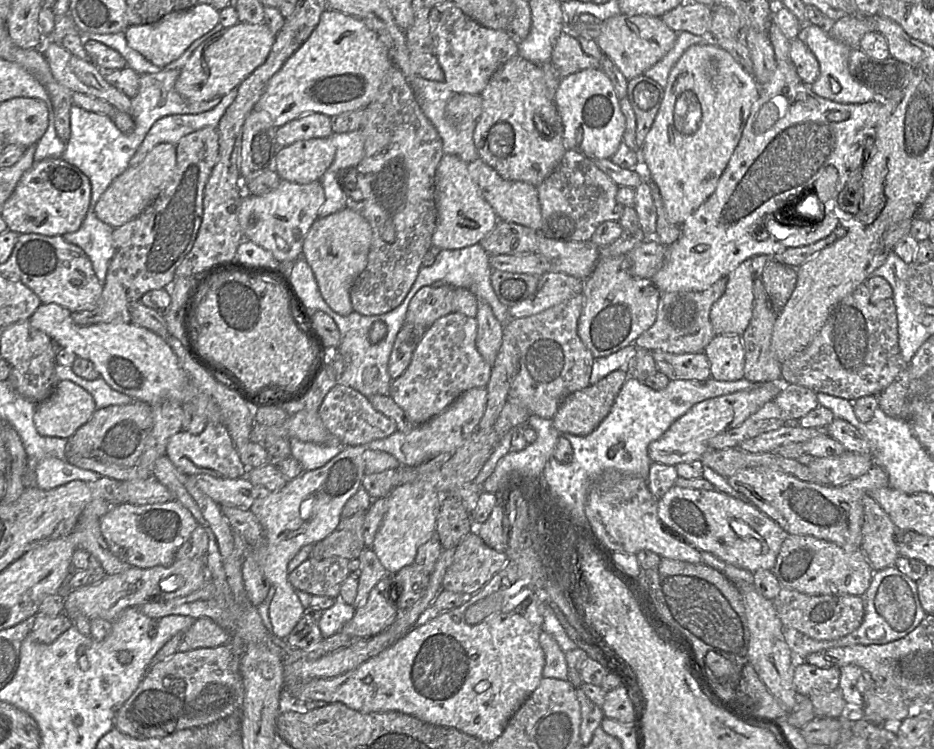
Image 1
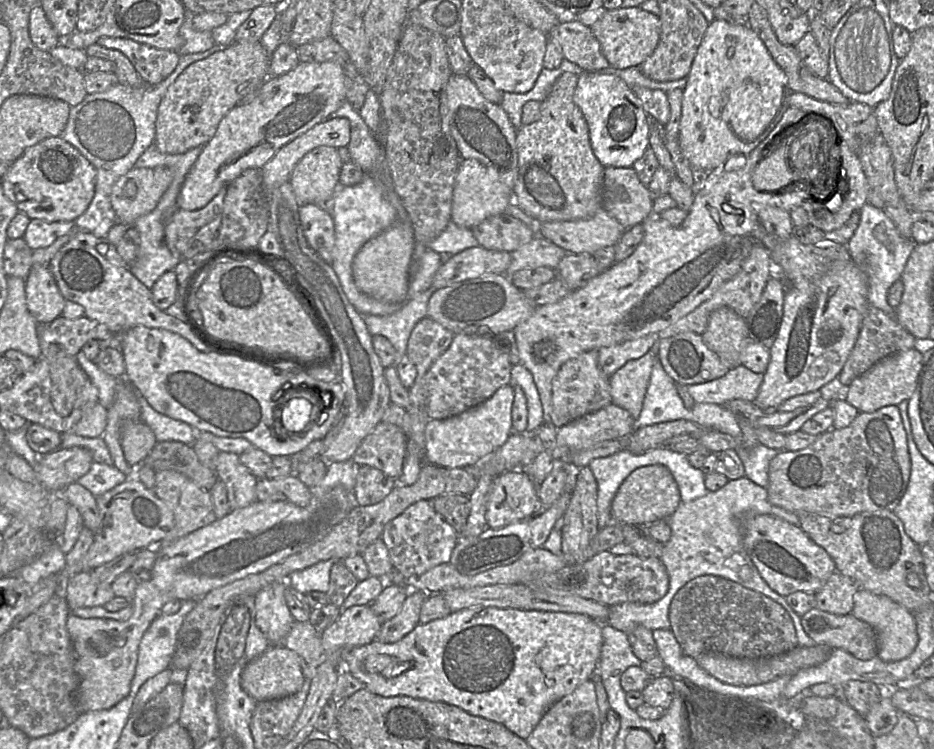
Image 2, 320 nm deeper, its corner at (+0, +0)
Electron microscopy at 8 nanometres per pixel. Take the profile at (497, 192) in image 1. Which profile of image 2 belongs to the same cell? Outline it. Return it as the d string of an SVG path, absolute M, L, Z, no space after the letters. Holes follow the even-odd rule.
M603 209L586 219L571 221L541 222L538 236L541 236L566 253L593 254L595 251L615 246L625 228Z

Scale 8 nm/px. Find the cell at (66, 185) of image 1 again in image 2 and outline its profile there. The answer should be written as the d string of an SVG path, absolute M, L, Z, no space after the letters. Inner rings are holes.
M61 136L50 137L27 148L1 179L3 192L19 212L48 222L75 221L94 196L96 168Z

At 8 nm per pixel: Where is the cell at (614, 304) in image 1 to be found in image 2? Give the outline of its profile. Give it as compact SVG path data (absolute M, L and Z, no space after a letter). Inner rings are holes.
M649 334L614 346L602 347L598 349L599 367L610 378L628 361L645 355L658 339L658 334Z

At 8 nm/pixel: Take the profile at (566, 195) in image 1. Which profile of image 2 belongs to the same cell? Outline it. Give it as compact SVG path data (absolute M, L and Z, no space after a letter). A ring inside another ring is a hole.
M605 167L602 209L625 229L643 223L652 213L652 195L632 167Z

